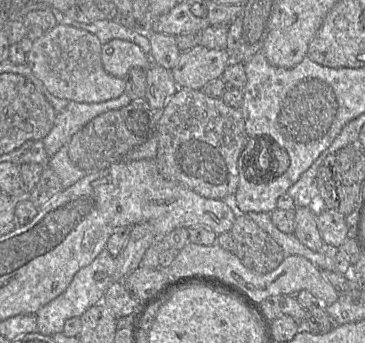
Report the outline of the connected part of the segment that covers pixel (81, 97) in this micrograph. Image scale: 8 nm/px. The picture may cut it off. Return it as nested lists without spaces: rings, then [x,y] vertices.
[[[57,24],[33,41],[27,63],[54,96],[80,103],[105,102],[125,92],[125,81],[110,75],[103,66],[99,38],[83,29]]]

